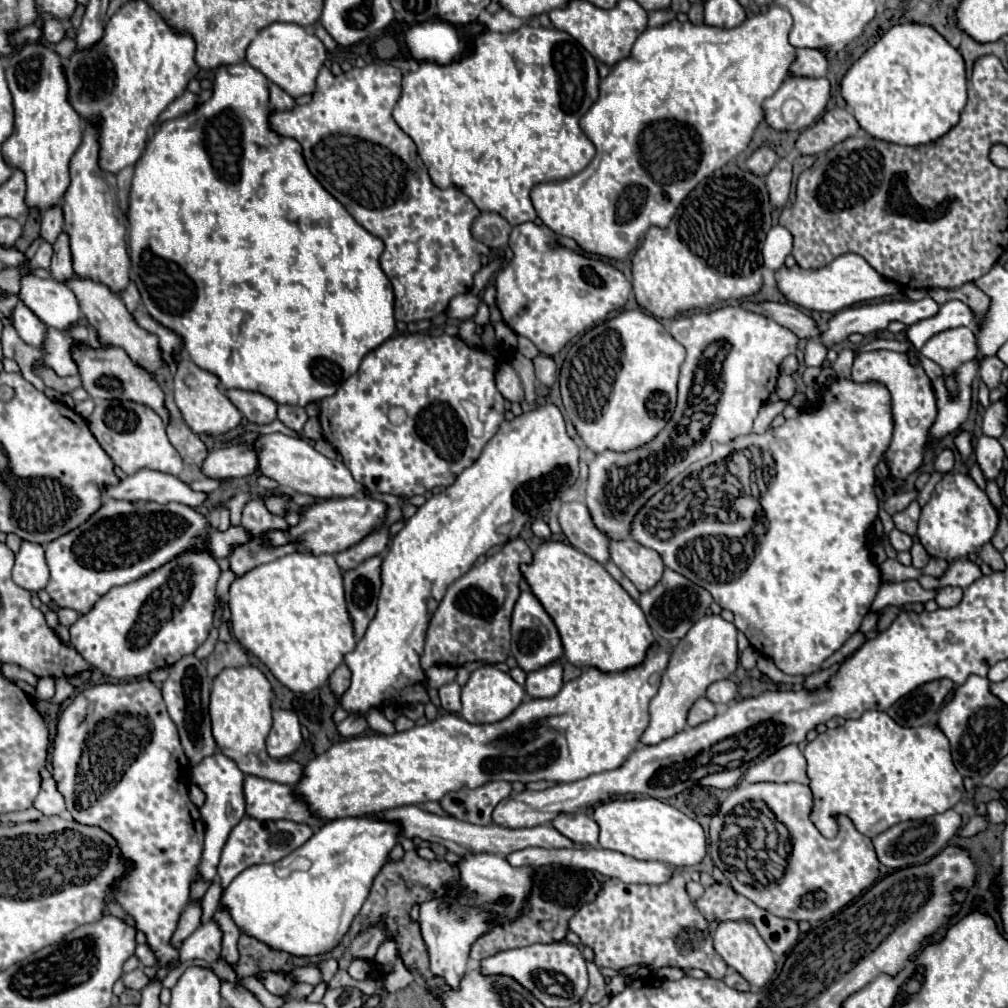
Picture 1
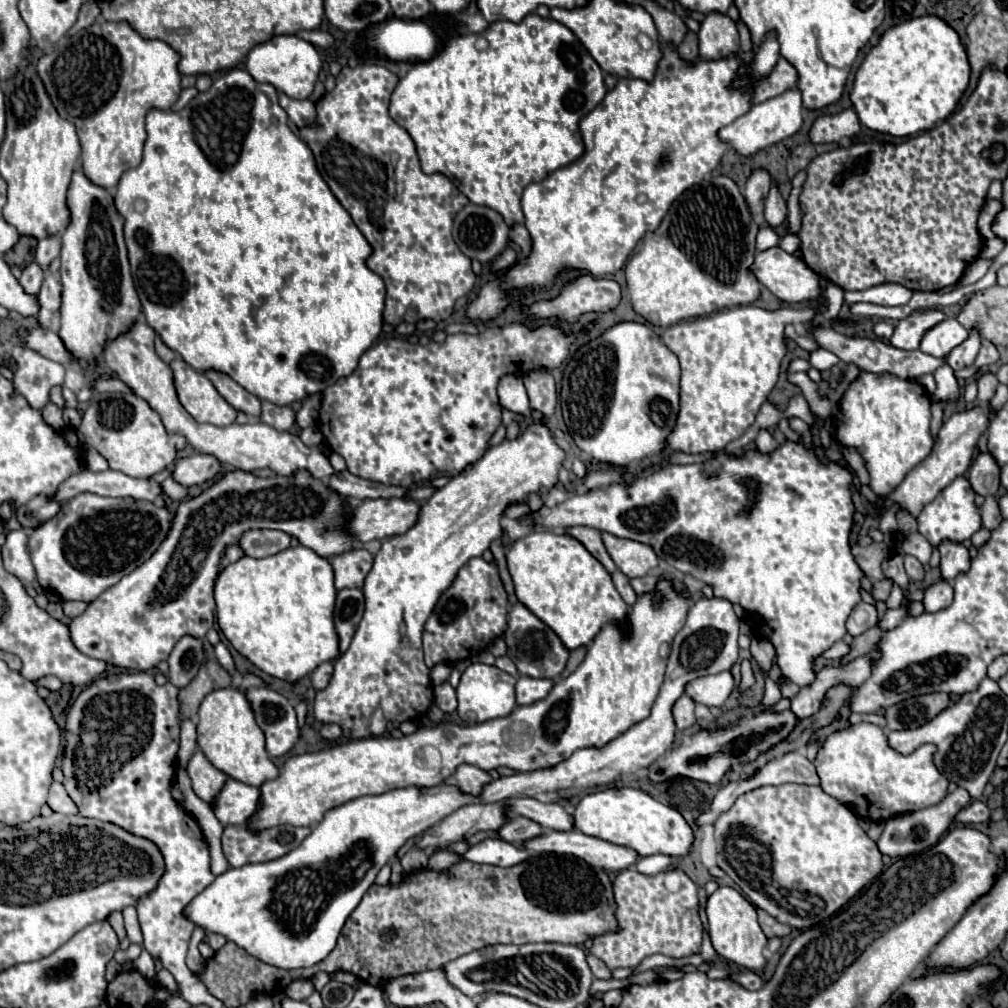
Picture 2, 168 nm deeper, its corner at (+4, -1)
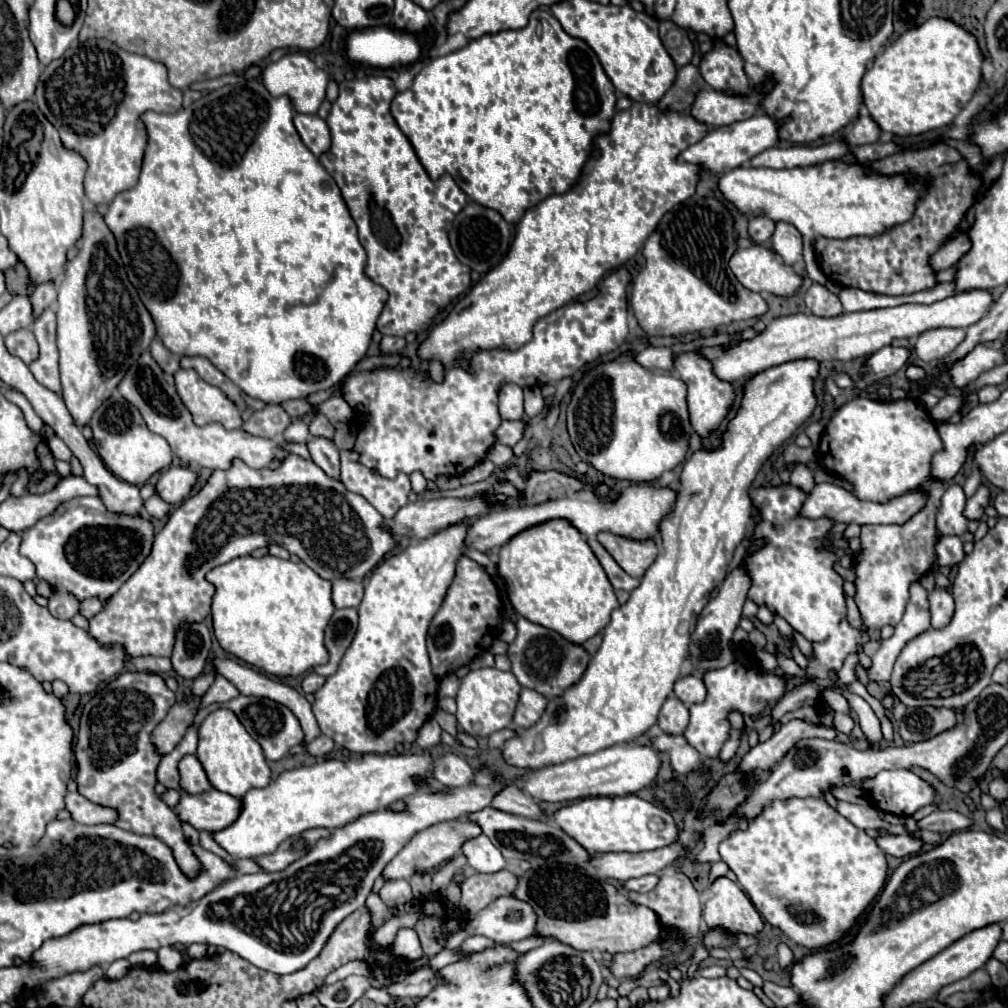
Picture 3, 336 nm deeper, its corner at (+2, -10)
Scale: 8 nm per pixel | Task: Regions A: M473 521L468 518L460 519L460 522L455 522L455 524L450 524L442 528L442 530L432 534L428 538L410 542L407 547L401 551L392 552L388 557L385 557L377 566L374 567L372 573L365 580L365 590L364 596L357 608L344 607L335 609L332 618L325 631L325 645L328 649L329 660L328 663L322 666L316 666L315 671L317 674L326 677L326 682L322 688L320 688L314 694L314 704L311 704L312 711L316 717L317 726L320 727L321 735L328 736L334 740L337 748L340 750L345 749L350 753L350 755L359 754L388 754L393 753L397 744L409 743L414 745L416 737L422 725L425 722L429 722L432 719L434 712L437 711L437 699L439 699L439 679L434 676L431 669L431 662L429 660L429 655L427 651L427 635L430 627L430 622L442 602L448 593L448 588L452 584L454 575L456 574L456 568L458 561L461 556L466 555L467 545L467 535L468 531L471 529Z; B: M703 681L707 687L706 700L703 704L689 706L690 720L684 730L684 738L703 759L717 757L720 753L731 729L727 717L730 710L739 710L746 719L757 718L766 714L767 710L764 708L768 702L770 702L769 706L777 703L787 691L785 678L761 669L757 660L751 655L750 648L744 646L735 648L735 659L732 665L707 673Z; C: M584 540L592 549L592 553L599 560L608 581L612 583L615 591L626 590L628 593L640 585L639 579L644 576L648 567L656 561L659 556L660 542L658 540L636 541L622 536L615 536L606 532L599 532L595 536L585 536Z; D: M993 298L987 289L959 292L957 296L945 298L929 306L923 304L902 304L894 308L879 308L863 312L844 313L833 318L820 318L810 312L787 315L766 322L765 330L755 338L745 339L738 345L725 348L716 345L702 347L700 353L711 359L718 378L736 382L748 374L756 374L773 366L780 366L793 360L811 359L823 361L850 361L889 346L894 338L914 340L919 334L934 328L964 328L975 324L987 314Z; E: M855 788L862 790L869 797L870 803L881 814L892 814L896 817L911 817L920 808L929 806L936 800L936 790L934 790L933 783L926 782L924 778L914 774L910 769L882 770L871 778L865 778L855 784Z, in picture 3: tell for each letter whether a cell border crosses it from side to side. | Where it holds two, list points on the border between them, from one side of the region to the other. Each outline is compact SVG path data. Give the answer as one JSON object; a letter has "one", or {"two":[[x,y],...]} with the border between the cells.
{"A":{"two":[[357,608],[358,622],[353,638],[343,653],[335,672],[326,677]]},"B":"one","C":{"two":[[597,535],[597,541],[607,553],[628,574],[638,579]]},"D":"one","E":"one"}

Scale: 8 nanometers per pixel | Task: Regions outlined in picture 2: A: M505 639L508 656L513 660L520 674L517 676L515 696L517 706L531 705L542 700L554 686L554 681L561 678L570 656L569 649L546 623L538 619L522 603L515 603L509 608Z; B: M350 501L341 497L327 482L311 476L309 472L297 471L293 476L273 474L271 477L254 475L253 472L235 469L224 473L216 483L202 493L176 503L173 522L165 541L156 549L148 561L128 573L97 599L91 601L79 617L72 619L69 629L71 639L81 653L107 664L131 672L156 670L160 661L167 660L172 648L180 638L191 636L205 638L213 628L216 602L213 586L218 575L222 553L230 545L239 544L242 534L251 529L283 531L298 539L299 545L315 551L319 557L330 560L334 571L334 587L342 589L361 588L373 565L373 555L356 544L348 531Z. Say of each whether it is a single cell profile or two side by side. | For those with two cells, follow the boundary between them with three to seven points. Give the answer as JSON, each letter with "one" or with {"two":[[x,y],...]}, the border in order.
{"A":{"two":[[520,675],[550,678],[553,681]]},"B":{"two":[[356,544],[349,550],[338,553],[330,560]]}}

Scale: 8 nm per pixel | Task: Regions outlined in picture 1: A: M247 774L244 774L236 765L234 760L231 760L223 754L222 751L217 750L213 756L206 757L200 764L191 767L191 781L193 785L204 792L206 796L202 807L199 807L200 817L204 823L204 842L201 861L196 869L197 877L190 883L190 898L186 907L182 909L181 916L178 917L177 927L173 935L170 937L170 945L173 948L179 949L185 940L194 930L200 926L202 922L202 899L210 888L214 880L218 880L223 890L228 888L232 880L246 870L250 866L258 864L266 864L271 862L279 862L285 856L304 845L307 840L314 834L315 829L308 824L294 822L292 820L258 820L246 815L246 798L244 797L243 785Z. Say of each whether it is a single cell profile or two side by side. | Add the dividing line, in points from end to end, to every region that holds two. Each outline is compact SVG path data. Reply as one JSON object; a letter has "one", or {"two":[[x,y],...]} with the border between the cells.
{"A":{"two":[[247,815],[227,836],[218,860],[216,869],[217,879]]}}

